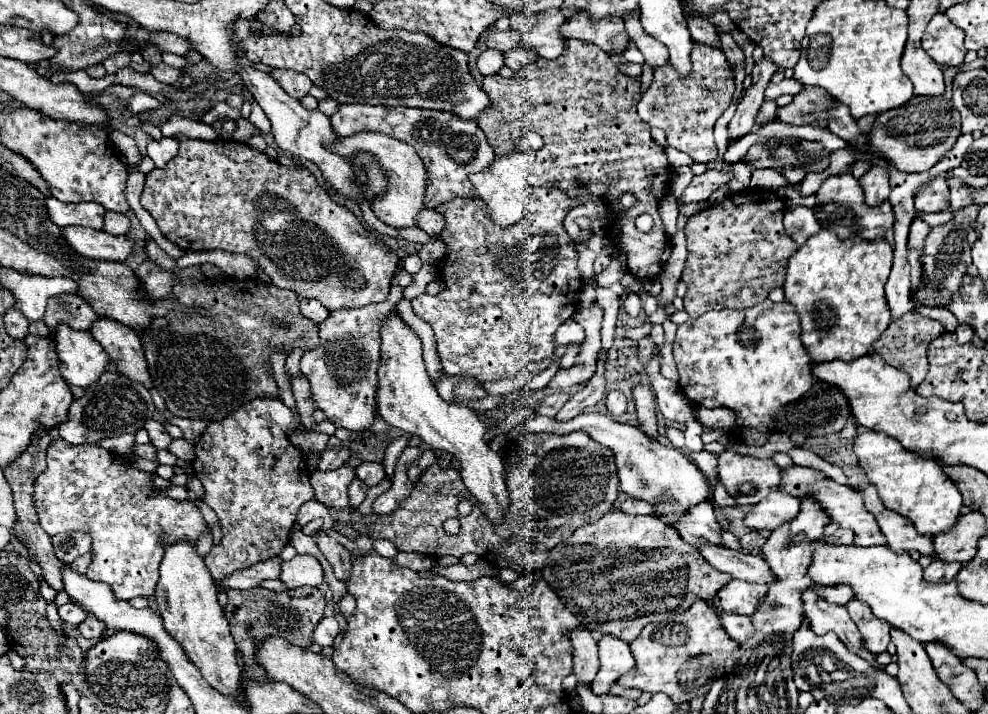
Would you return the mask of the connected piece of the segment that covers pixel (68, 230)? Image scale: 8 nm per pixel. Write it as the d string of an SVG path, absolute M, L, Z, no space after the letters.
M65 227L63 237L75 253L89 259L123 261L133 247L133 241L123 235L113 237L105 231L95 231L87 227Z

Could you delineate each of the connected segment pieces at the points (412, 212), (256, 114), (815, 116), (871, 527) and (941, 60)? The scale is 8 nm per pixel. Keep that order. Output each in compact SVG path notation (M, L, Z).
M357 133L357 135L351 135L351 137L343 137L343 139L337 139L335 143L327 145L333 153L337 155L343 155L343 157L349 157L353 155L355 151L369 151L373 153L383 169L387 171L387 177L389 177L389 189L387 189L387 195L383 197L377 197L371 207L375 211L375 215L391 225L391 227L417 227L417 215L423 207L423 193L429 185L429 175L427 175L427 169L423 165L423 161L419 159L419 155L415 153L415 149L403 141L397 141L393 137L387 137L383 133Z
M254 99L249 121L260 129L261 132L271 134L270 121Z
M803 87L801 93L793 97L793 101L785 107L777 109L777 117L783 123L791 125L819 125L827 127L827 115L823 113L825 105L831 101L831 97L819 89L819 87Z
M791 465L791 467L783 469L781 471L779 491L789 493L789 495L799 497L799 499L807 499L807 497L815 499L823 507L823 511L829 515L829 519L833 523L839 523L839 527L847 527L847 529L855 531L855 545L869 547L869 545L885 545L887 543L883 533L879 531L879 525L877 525L875 517L865 509L861 491L855 491L855 489L851 489L847 485L839 485L839 483L835 483L833 479L829 479L827 475L823 475L817 469L799 467L799 465Z
M935 13L923 35L923 49L939 65L961 65L967 53L963 39L963 31L945 13Z

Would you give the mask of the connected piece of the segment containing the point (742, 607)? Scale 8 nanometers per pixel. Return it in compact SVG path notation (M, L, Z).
M733 579L723 589L719 589L719 593L711 601L719 611L751 615L757 609L757 605L763 601L765 593L767 593L767 585Z

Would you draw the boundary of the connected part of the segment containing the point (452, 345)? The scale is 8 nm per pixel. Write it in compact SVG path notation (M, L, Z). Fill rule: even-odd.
M557 187L533 188L527 202L525 217L519 223L511 225L511 227L499 227L497 223L491 223L491 217L487 215L487 207L483 207L481 199L453 199L453 201L445 203L443 207L437 207L437 211L443 213L445 219L447 219L447 227L441 233L445 243L447 243L447 253L445 253L445 259L439 263L439 275L441 275L441 279L445 283L445 289L439 295L419 295L419 297L415 297L411 301L411 305L413 305L413 311L433 327L441 367L443 367L443 371L447 375L473 375L473 377L479 377L481 381L495 381L495 379L505 379L505 377L517 375L529 363L541 363L543 359L553 355L555 329L577 311L579 291L581 291L581 285L583 285L581 277L577 273L575 245L573 245L569 233L563 227L563 219L569 213L569 207L571 207L571 197L565 191L557 189Z

